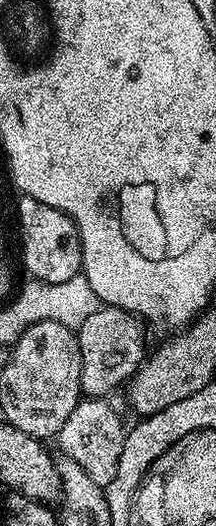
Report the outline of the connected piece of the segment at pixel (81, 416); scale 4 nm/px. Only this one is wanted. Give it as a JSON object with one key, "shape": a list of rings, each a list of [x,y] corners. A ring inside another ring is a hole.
{"shape":[[[82,398],[75,410],[71,410],[71,418],[63,422],[63,430],[59,430],[55,438],[55,444],[61,447],[60,455],[79,462],[87,478],[104,489],[108,489],[115,478],[115,470],[119,470],[119,458],[123,454],[127,431],[126,425],[121,425],[120,414],[109,402],[105,398]]]}

